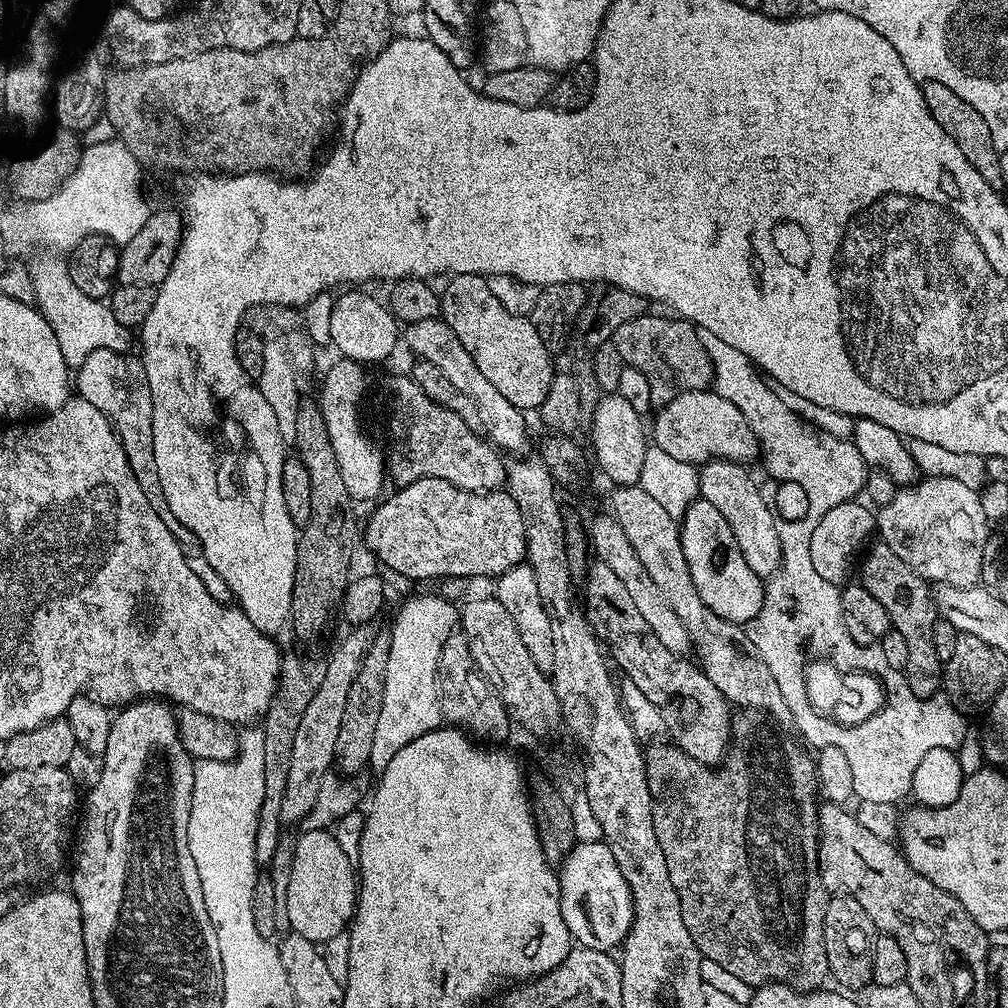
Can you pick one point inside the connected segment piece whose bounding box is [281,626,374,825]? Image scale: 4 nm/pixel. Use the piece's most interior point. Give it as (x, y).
(314, 750)

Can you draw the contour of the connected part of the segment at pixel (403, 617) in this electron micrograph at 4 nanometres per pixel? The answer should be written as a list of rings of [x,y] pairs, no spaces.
[[[416,596],[405,602],[396,616],[396,625],[390,631],[390,650],[386,662],[386,694],[382,714],[378,718],[376,741],[368,759],[371,771],[379,774],[384,767],[414,738],[441,727],[440,688],[436,684],[438,658],[446,638],[458,628],[458,608],[448,598]]]

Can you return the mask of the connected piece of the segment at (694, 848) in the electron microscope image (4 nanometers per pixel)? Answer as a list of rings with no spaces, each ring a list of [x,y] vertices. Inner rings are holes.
[[[740,714],[733,719],[730,745],[719,768],[694,760],[690,754],[686,754],[671,742],[653,743],[645,751],[644,765],[652,798],[654,834],[658,838],[658,846],[662,846],[662,854],[666,854],[666,870],[670,870],[669,881],[674,882],[674,890],[682,906],[682,922],[686,922],[686,930],[690,930],[690,938],[694,938],[694,946],[698,946],[701,957],[718,962],[727,973],[742,978],[743,982],[751,986],[782,983],[797,992],[815,992],[825,987],[824,979],[827,981],[830,976],[824,945],[824,919],[830,893],[820,881],[820,818],[816,762],[794,741],[787,740],[784,736],[775,736],[763,722],[765,723],[756,714]]]

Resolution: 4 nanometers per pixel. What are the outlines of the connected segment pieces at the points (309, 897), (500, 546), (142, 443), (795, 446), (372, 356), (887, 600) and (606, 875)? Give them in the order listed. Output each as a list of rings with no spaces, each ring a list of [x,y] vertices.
[[[308,828],[304,830],[304,833],[301,834],[300,837],[296,840],[296,845],[292,848],[292,861],[288,864],[288,885],[284,888],[284,910],[282,906],[282,916],[288,919],[288,924],[293,933],[303,936],[304,938],[308,938],[310,942],[323,946],[328,939],[333,938],[334,935],[339,932],[345,931],[351,925],[352,918],[356,910],[356,902],[358,899],[358,872],[354,867],[354,860],[348,857],[348,852],[343,848],[342,845],[339,844],[338,841],[332,837],[333,833],[331,831],[322,829],[322,828]]]
[[[422,478],[396,491],[400,492],[394,493],[389,500],[381,499],[375,505],[376,513],[368,520],[368,544],[390,571],[408,580],[439,581],[441,578],[468,576],[495,578],[525,563],[528,546],[524,537],[522,510],[518,510],[518,502],[514,502],[507,490],[461,492],[442,478]]]
[[[96,350],[90,354],[90,358],[86,358],[86,362],[82,362],[80,368],[75,369],[74,388],[80,391],[77,392],[79,399],[90,402],[90,406],[98,406],[98,410],[106,414],[113,430],[120,436],[122,450],[126,450],[130,470],[134,470],[134,478],[138,478],[142,494],[146,494],[152,504],[160,506],[164,504],[164,496],[158,466],[154,466],[154,418],[150,386],[146,382],[143,359],[133,356],[128,352]]]
[[[705,328],[697,329],[697,334],[711,358],[713,391],[734,404],[746,418],[751,432],[760,443],[760,460],[764,462],[764,470],[772,481],[792,481],[805,491],[810,503],[806,519],[810,524],[818,526],[827,511],[855,499],[863,491],[870,469],[851,439],[831,435],[811,421],[801,419],[782,398],[778,398],[773,387],[768,388],[763,375],[740,350],[727,345],[722,338]]]
[[[344,290],[339,293],[341,296],[335,297],[334,315],[330,318],[331,347],[337,348],[343,359],[369,366],[386,359],[395,350],[396,339],[399,336],[401,339],[402,332],[391,308],[383,299],[375,300],[370,293],[360,291],[364,290]]]
[[[882,542],[877,543],[877,548],[870,552],[859,565],[859,583],[870,590],[870,594],[874,594],[878,602],[882,602],[893,629],[902,634],[906,641],[906,666],[902,671],[910,690],[920,700],[933,699],[937,695],[936,691],[939,693],[942,688],[942,662],[938,654],[934,654],[934,622],[938,613],[932,600],[933,589],[929,581],[914,574],[914,570],[910,570],[910,566],[906,566],[906,562],[902,562],[902,558],[898,558],[898,554],[894,554],[894,550],[890,550]]]
[[[595,840],[577,844],[570,850],[570,854],[558,868],[560,882],[560,909],[562,918],[570,930],[573,941],[581,949],[593,948],[599,952],[611,953],[612,948],[619,949],[624,939],[628,937],[628,931],[634,918],[634,906],[630,886],[626,886],[626,878],[622,878],[622,870],[618,870],[618,862],[607,843]]]

